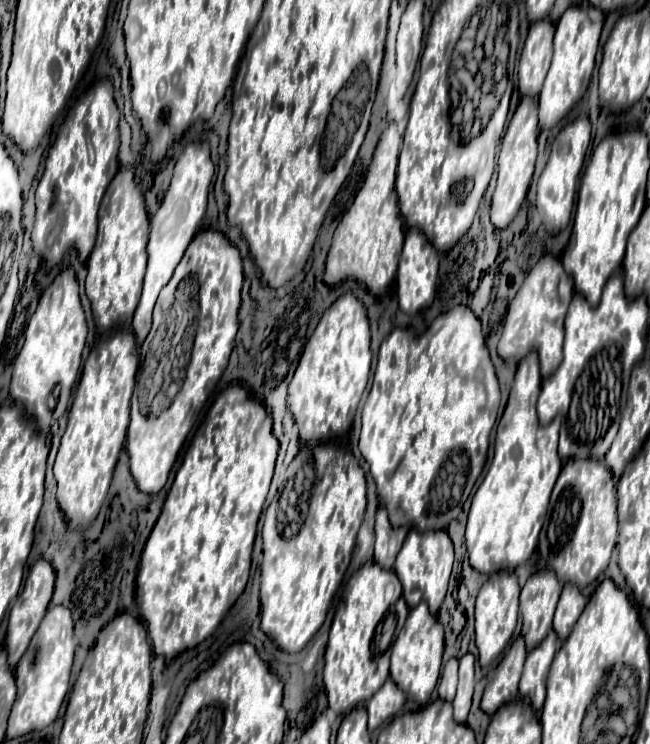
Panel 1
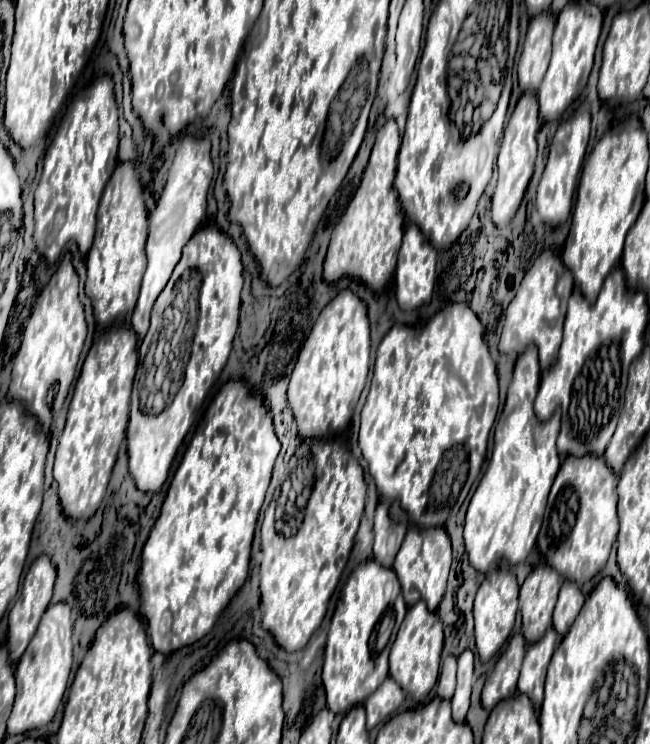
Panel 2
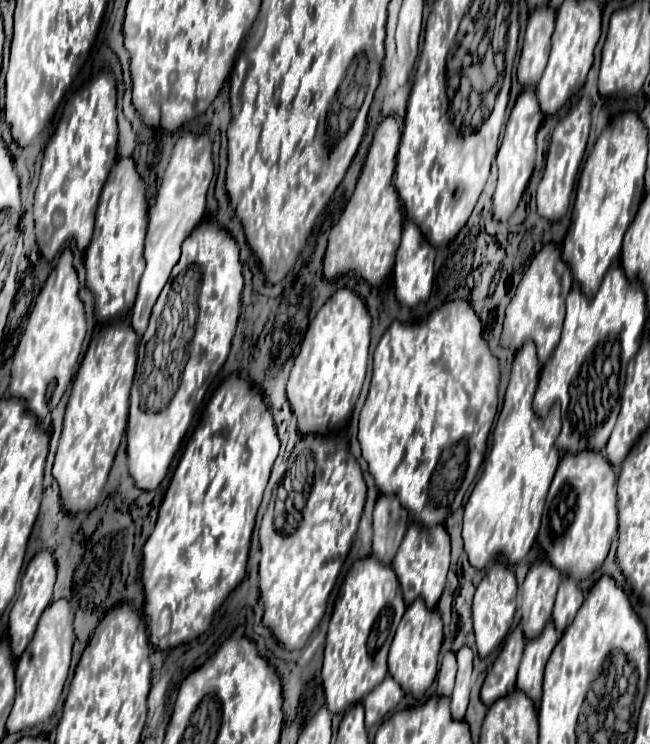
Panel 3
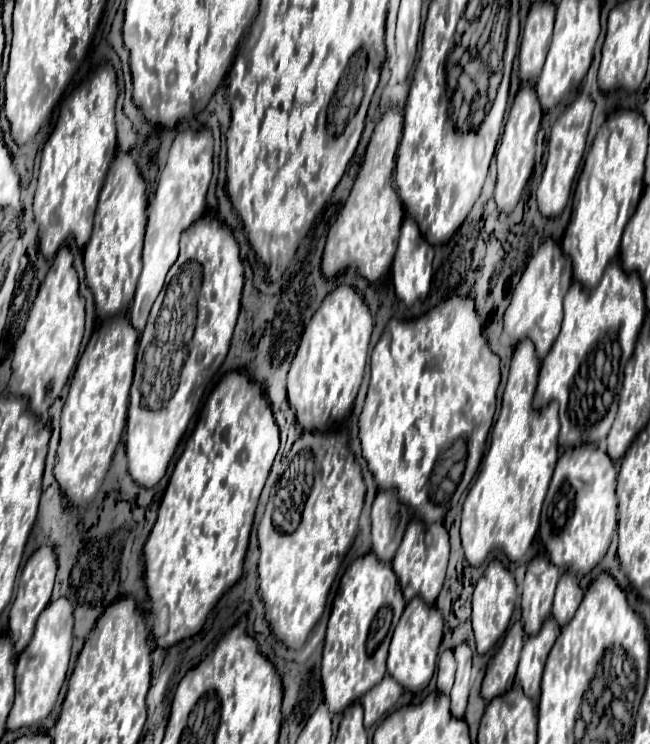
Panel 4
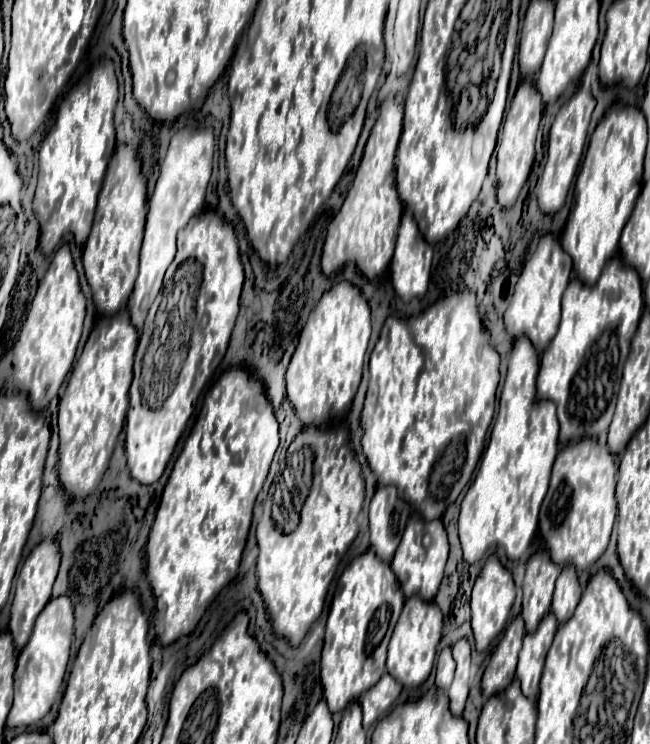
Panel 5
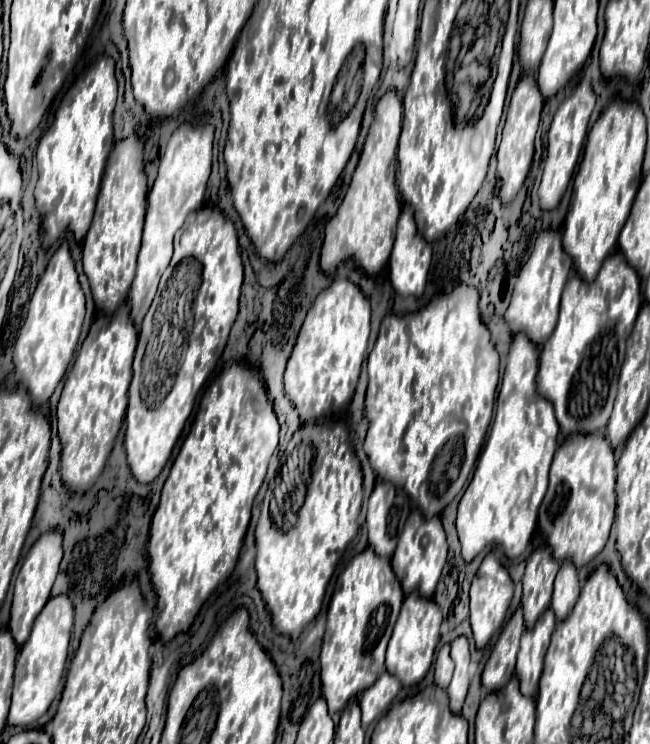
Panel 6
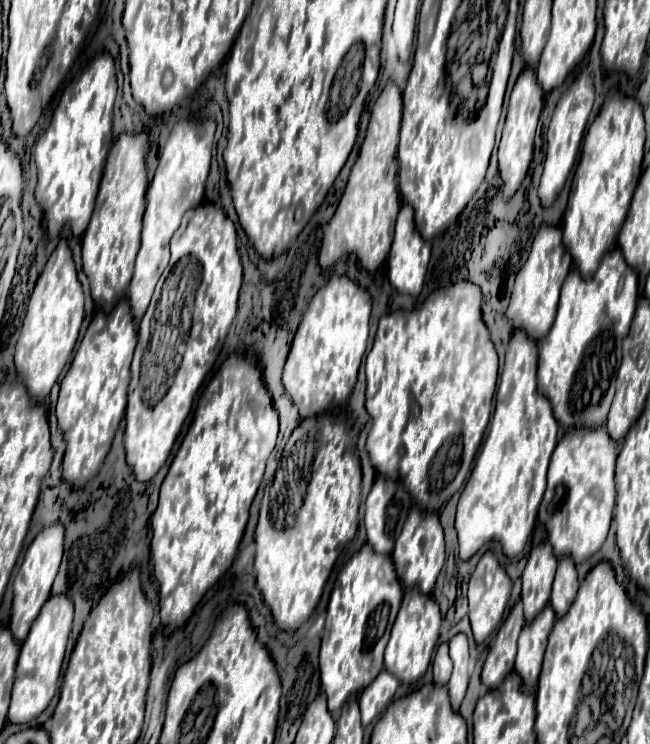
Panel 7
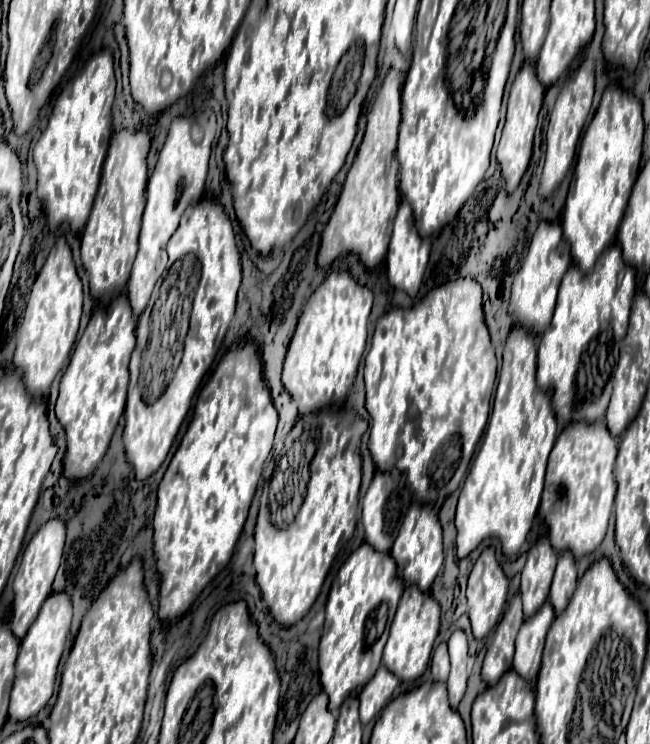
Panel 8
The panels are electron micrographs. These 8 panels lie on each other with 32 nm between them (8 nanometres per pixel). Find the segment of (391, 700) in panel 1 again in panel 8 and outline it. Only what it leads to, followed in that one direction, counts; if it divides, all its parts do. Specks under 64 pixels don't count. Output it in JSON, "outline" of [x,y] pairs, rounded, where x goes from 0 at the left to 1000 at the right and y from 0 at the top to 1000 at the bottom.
{"outline":[[[585,895],[572,914],[554,930],[554,968],[557,973],[569,970],[603,938],[606,925],[612,922],[612,911],[594,898]]]}

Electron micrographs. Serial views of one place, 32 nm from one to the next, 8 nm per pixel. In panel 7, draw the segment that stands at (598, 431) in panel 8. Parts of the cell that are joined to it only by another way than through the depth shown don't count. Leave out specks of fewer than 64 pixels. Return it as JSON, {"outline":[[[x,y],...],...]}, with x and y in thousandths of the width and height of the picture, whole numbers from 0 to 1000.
{"outline":[[[929,573],[914,575],[914,581],[871,581],[855,597],[843,629],[843,653],[828,694],[840,707],[843,728],[858,750],[880,747],[889,758],[929,731],[948,669],[948,613],[951,597],[938,589]]]}

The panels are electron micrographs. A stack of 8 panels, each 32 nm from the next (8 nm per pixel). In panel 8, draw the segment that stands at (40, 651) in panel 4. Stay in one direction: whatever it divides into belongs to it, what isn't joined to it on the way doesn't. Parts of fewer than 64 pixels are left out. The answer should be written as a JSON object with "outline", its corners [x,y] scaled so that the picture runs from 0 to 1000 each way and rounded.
{"outline":[[[102,796],[77,798],[71,804],[71,812],[65,812],[65,823],[58,823],[58,831],[46,841],[43,852],[31,860],[31,879],[25,887],[25,914],[15,930],[15,954],[12,954],[12,962],[18,968],[40,968],[58,960],[74,946],[83,930],[86,901],[98,876],[108,833],[111,833],[108,801],[102,801]]]}

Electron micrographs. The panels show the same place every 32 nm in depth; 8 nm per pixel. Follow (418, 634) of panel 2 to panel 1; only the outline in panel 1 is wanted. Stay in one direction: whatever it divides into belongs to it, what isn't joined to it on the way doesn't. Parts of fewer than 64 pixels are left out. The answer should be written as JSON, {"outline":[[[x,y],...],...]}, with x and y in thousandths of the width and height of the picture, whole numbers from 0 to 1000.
{"outline":[[[655,809],[643,812],[631,820],[622,844],[615,847],[609,863],[603,866],[603,882],[600,882],[600,909],[603,914],[628,933],[637,944],[652,946],[658,944],[674,909],[677,909],[677,892],[680,892],[680,874],[683,874],[683,847],[680,839],[668,825],[662,825]]]}

